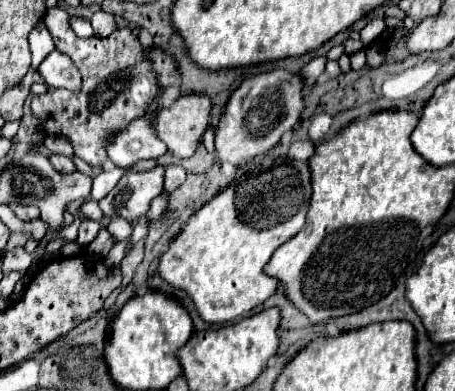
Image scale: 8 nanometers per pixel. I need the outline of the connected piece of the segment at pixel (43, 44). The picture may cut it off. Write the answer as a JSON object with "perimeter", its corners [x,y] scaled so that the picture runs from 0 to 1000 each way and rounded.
{"perimeter":[[[86,56],[77,66],[77,77],[68,77],[64,113],[68,113],[68,138],[73,138],[68,174],[81,174],[103,148],[103,138],[121,123],[116,97],[112,97],[112,87],[108,87],[108,77],[103,77],[103,66],[95,56]]]}

